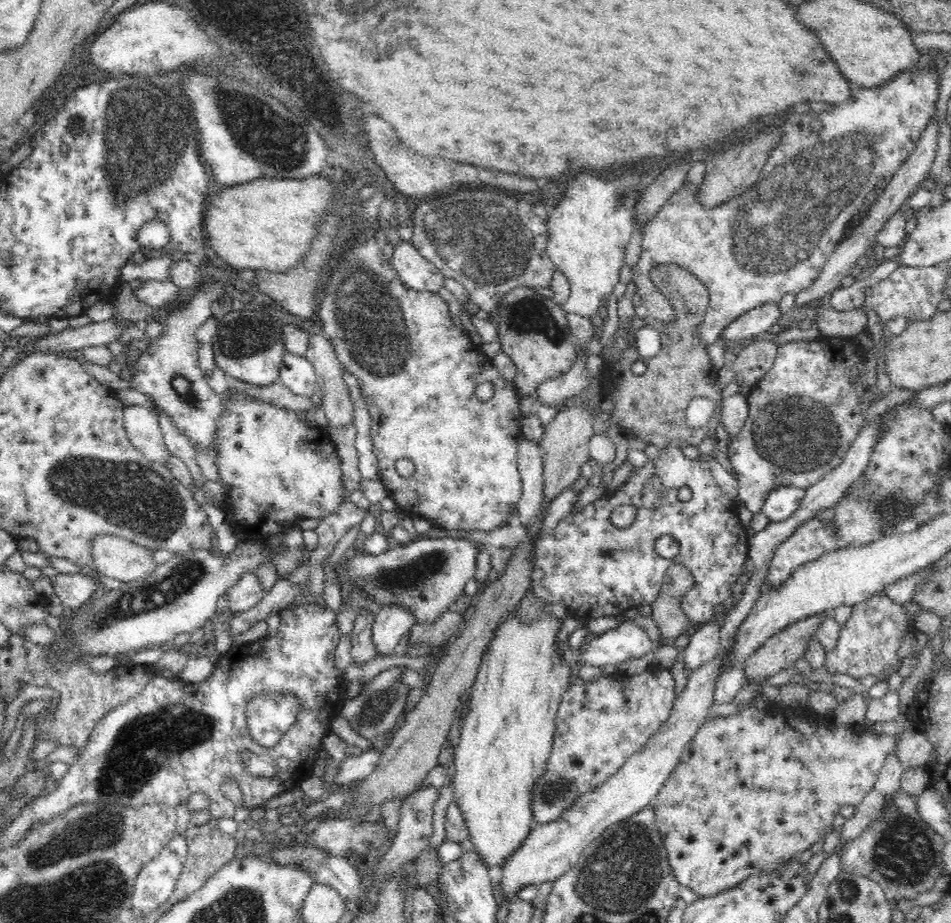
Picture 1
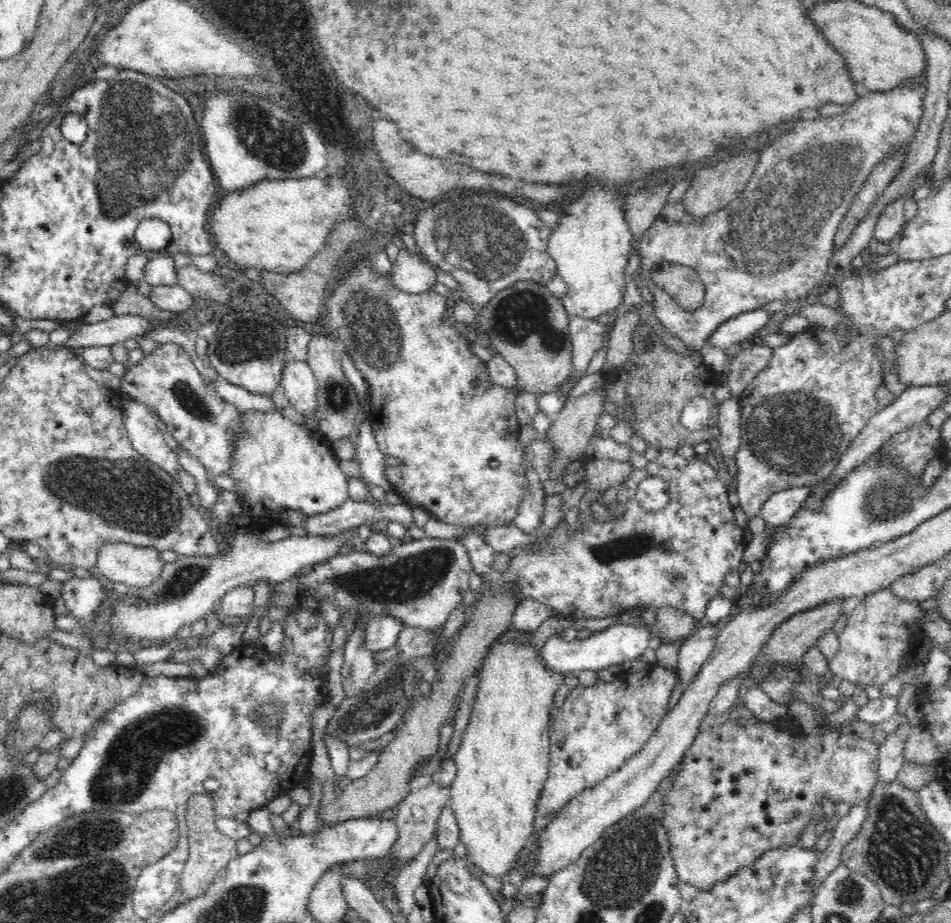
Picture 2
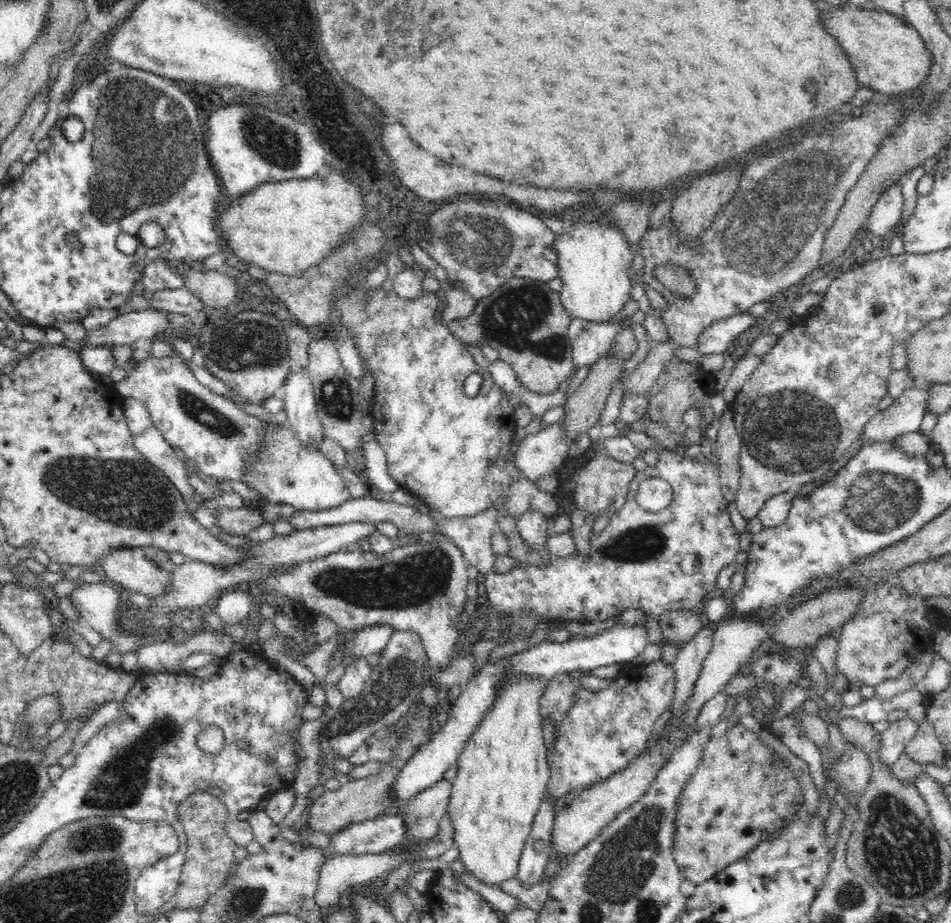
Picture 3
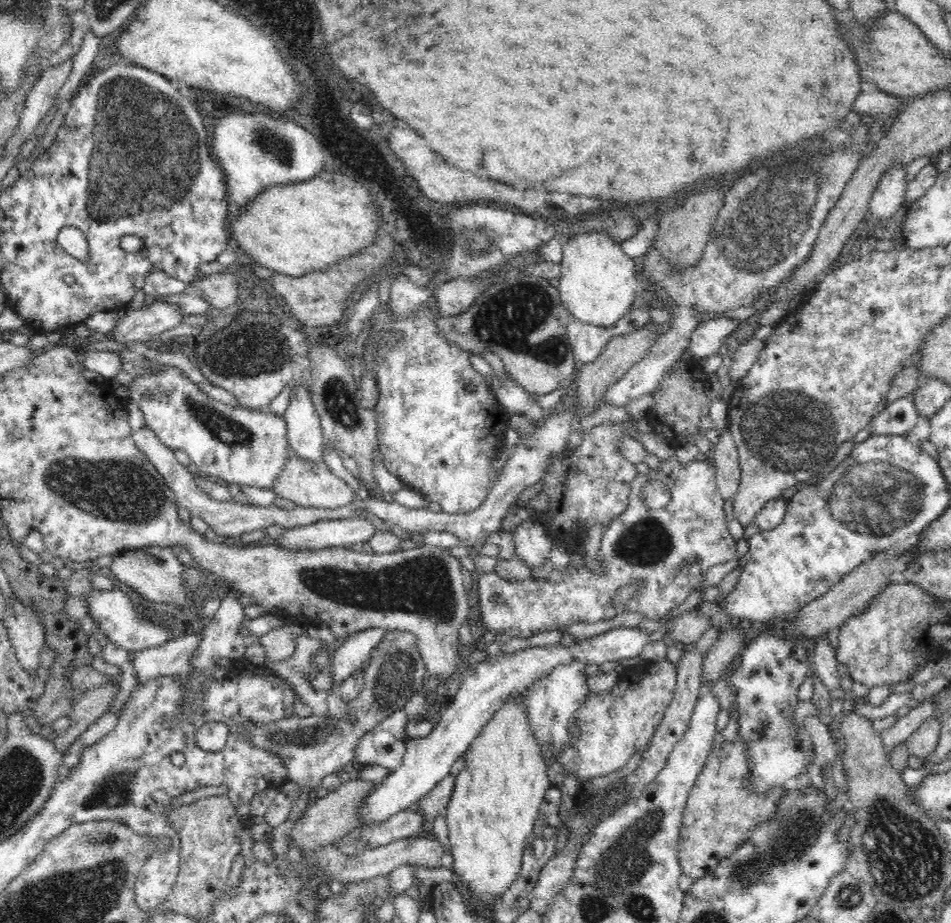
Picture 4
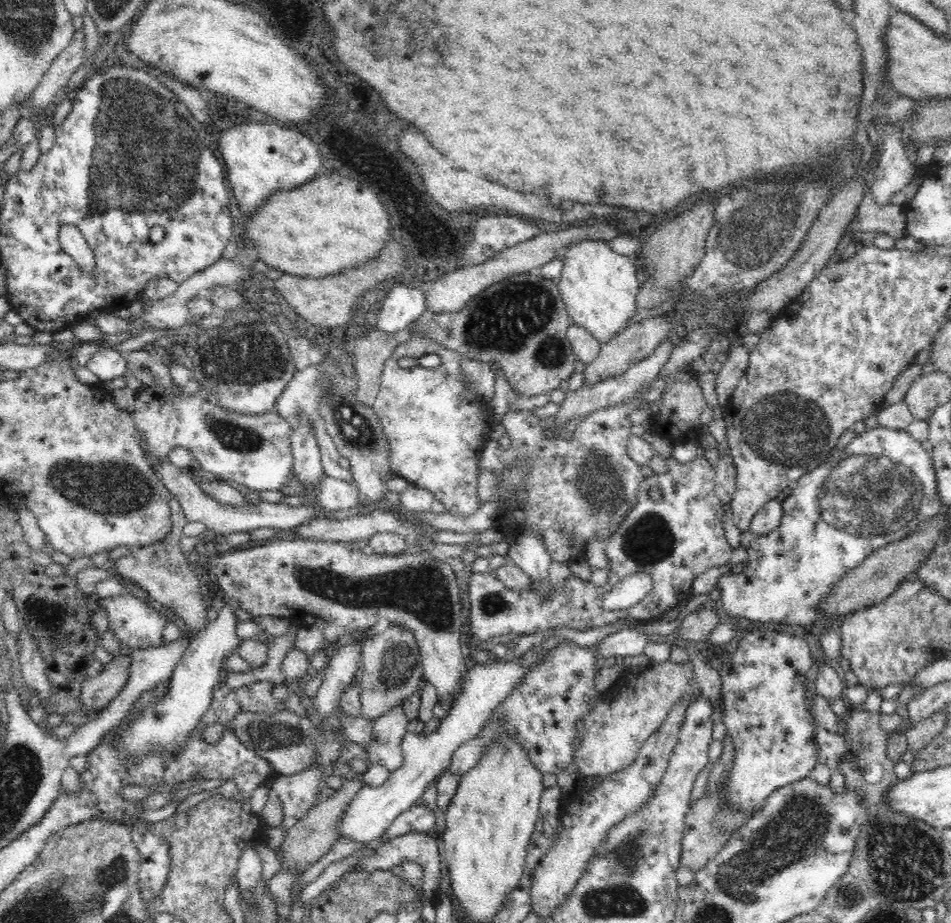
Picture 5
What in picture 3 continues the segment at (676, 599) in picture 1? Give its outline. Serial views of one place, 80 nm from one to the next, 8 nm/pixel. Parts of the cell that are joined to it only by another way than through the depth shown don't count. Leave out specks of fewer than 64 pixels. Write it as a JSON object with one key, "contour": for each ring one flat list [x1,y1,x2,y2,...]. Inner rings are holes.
{"contour":[[687,611,662,614,658,622,663,631,663,641,672,644,684,644,693,640,707,622]]}

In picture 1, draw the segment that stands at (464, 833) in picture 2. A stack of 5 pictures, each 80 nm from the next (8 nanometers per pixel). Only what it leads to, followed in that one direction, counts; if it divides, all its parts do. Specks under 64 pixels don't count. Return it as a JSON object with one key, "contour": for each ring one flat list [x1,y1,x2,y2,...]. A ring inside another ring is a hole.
{"contour":[[515,612,504,618,484,652,474,684,469,689,469,711,460,724,460,741,454,748,456,773,453,801,461,810,473,852,481,856,481,861,488,868,502,867,533,829,530,792,545,774,552,750,555,718,563,694,570,686,571,666,561,658,560,649,556,647,562,621,553,614,544,614,542,620,523,622]]}

